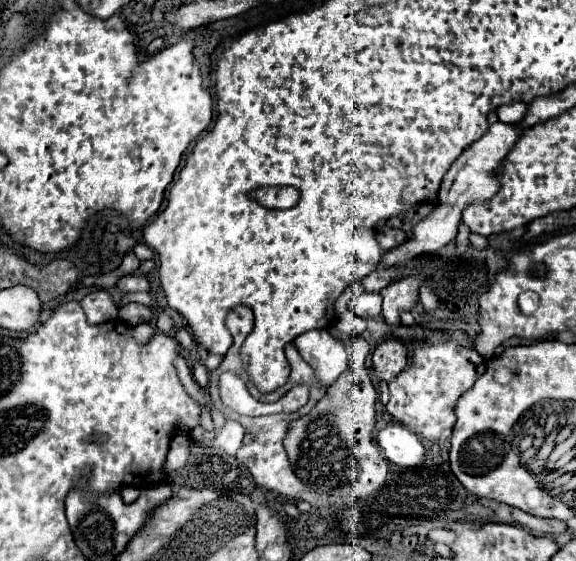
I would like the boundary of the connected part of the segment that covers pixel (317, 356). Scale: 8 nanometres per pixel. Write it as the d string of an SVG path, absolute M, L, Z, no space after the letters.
M314 329L294 339L304 361L314 369L318 385L328 393L338 375L348 367L346 347L334 339L328 329Z

